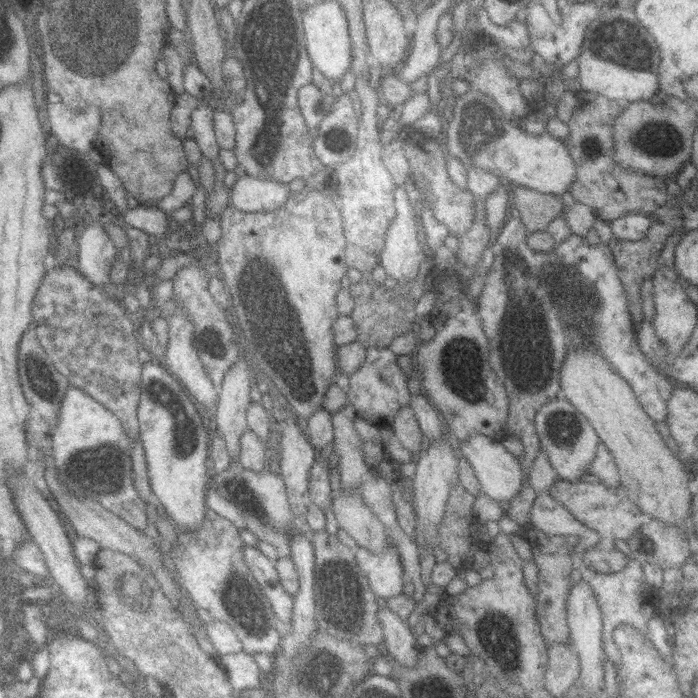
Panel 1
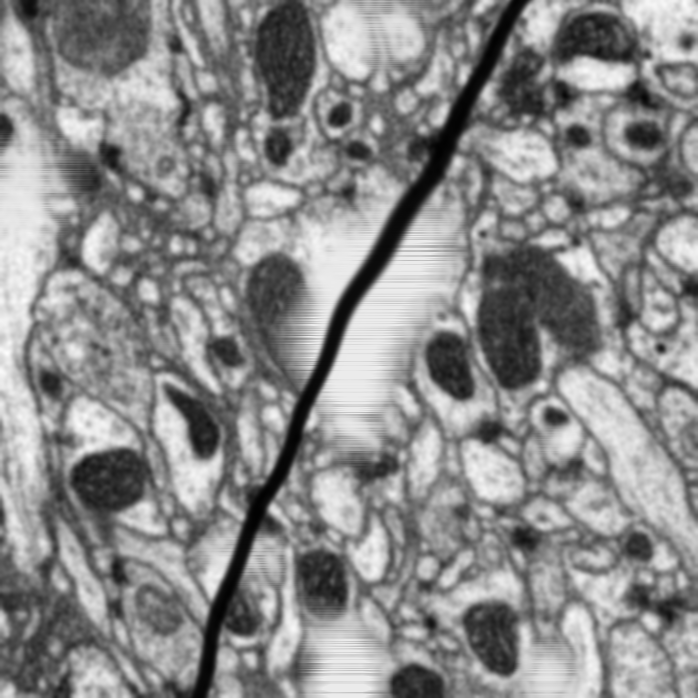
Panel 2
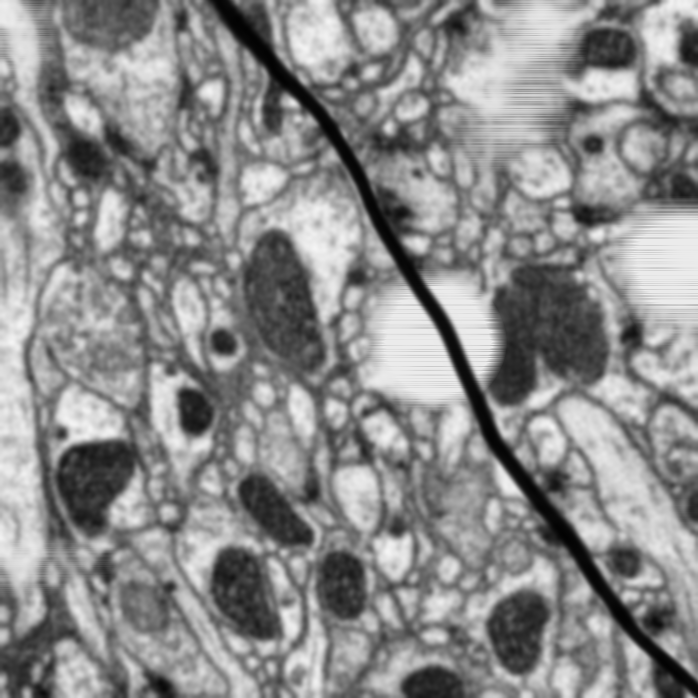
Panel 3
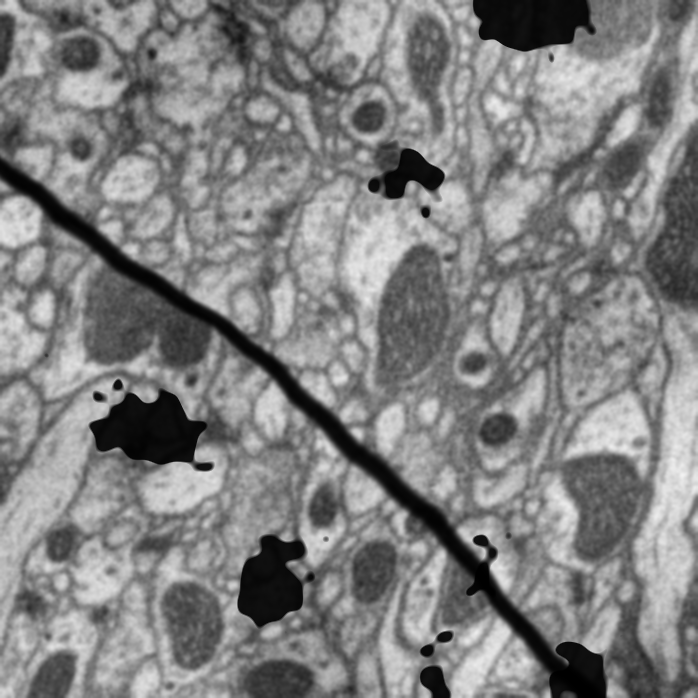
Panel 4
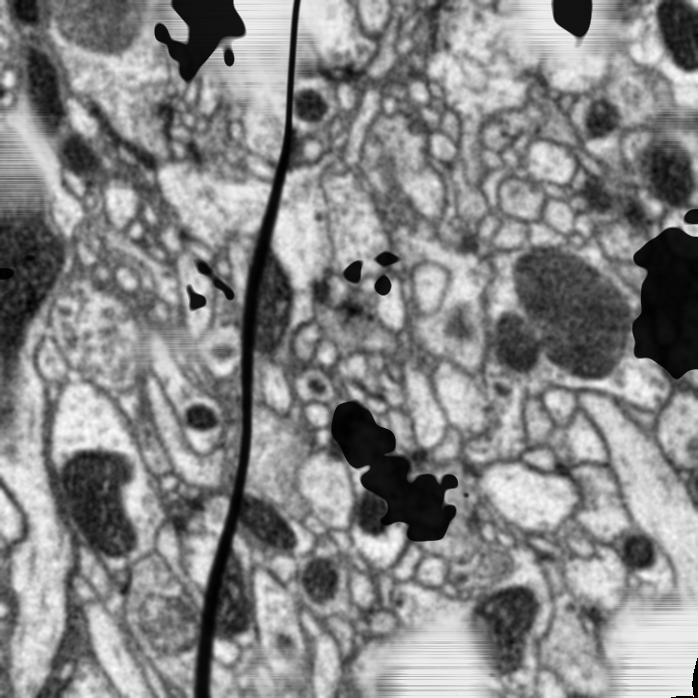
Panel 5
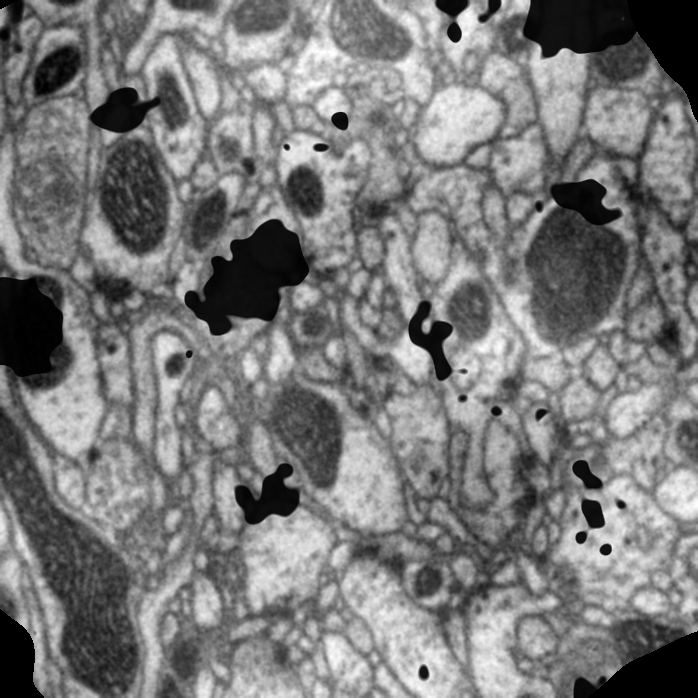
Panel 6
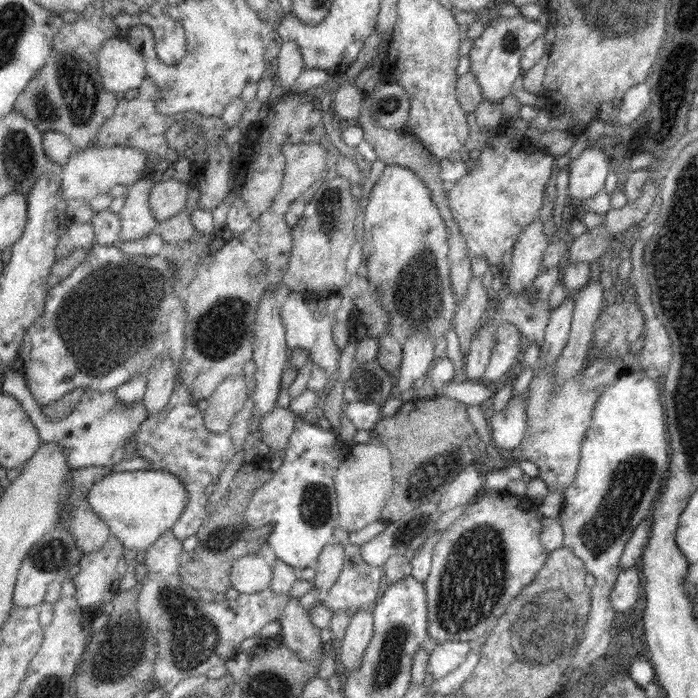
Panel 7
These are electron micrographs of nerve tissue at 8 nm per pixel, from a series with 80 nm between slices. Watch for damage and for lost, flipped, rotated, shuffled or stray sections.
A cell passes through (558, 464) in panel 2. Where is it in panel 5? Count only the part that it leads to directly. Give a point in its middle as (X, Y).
(560, 404)

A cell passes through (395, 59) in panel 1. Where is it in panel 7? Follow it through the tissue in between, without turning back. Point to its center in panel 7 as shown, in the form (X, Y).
(311, 4)

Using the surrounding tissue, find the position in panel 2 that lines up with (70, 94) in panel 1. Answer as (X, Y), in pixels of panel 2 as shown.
(78, 98)

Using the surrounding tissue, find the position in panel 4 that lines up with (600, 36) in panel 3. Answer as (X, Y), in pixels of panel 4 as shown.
(84, 41)

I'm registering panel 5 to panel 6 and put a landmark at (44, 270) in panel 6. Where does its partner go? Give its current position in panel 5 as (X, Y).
(131, 560)

